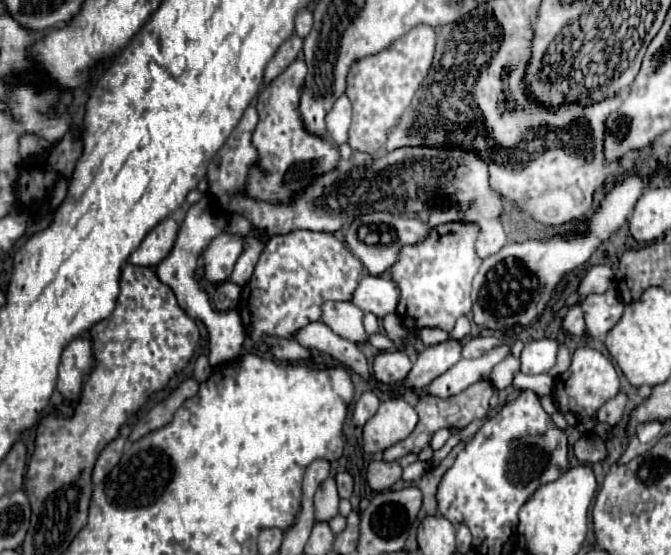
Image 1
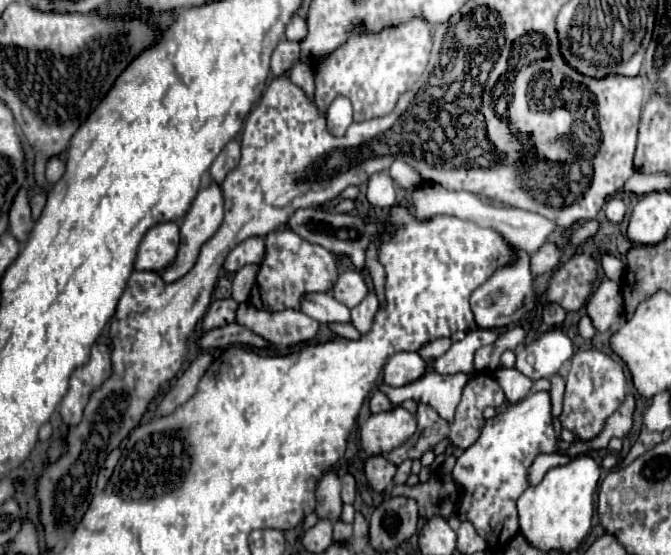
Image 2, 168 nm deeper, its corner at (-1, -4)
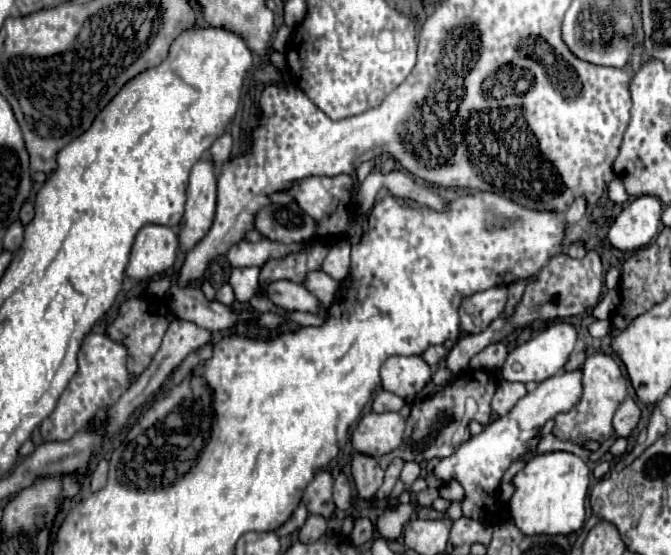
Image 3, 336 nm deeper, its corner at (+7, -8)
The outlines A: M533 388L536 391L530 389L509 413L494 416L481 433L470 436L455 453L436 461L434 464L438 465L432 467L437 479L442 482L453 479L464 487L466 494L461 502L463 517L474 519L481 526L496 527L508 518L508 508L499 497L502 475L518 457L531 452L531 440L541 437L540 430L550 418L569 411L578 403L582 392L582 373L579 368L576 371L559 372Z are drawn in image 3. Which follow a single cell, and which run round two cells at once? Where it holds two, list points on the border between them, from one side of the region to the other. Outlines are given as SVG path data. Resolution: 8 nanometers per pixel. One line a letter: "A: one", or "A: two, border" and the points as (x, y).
A: one

